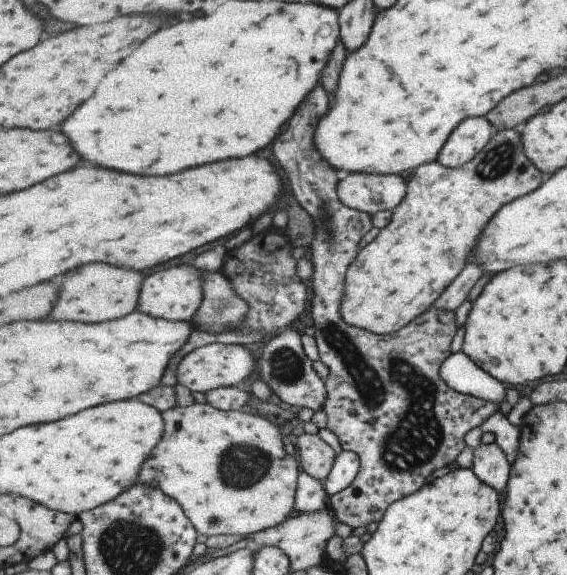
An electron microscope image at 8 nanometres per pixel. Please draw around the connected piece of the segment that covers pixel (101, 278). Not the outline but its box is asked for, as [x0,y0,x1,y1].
[49,265,143,323]

